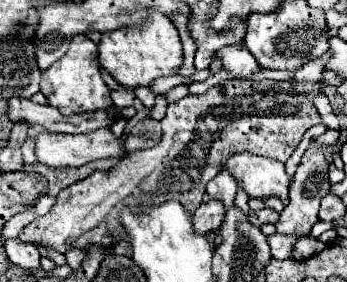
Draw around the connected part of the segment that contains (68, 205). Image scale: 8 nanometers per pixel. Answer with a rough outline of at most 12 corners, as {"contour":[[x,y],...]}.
{"contour":[[222,80],[162,140],[64,188],[18,240],[128,242],[120,208],[202,204],[234,152],[286,162],[322,122],[296,80]]}

